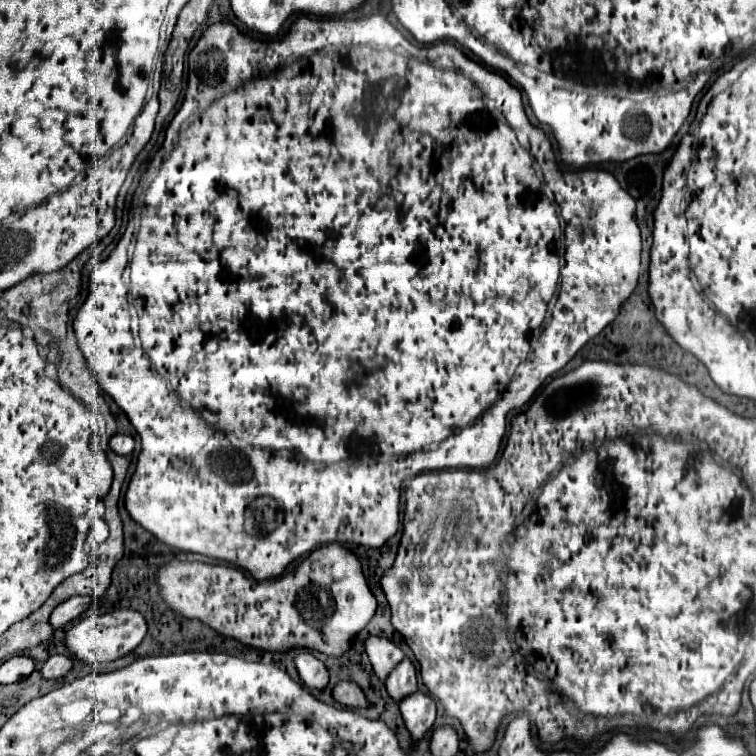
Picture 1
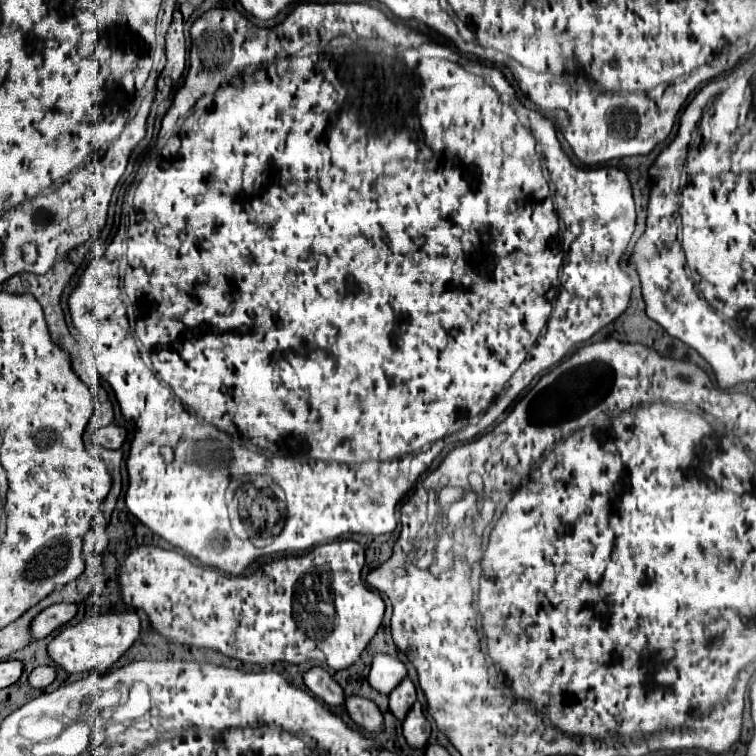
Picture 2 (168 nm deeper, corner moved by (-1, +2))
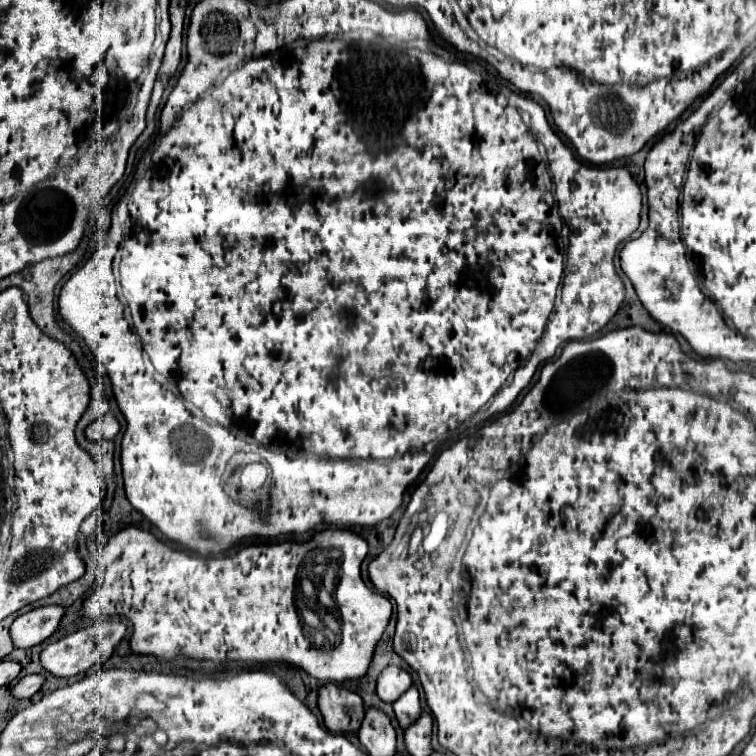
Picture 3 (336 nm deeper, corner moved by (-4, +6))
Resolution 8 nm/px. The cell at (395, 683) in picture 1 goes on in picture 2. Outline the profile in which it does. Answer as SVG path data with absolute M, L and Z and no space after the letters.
M405 677L391 693L389 693L389 709L391 709L391 713L399 719L399 721L403 721L403 717L405 717L405 713L409 711L409 707L415 703L415 685L413 685L413 681L409 679L409 677Z

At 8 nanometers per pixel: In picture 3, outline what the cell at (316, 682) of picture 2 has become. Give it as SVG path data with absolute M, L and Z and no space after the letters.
M324 685L318 695L318 709L332 733L358 733L364 719L364 703L358 693L338 685Z

